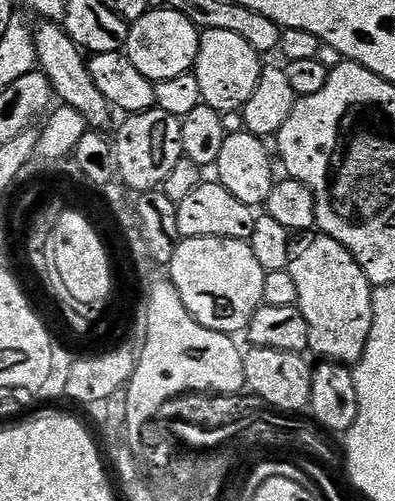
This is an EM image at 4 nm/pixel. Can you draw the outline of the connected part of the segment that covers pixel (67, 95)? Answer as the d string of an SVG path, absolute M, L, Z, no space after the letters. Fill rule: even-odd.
M43 20L34 27L35 56L38 69L49 80L52 93L56 99L66 106L75 108L77 112L85 116L90 129L104 131L111 122L113 110L110 102L102 96L97 84L93 84L93 76L87 67L88 59L84 51L68 36L62 25L55 20Z

